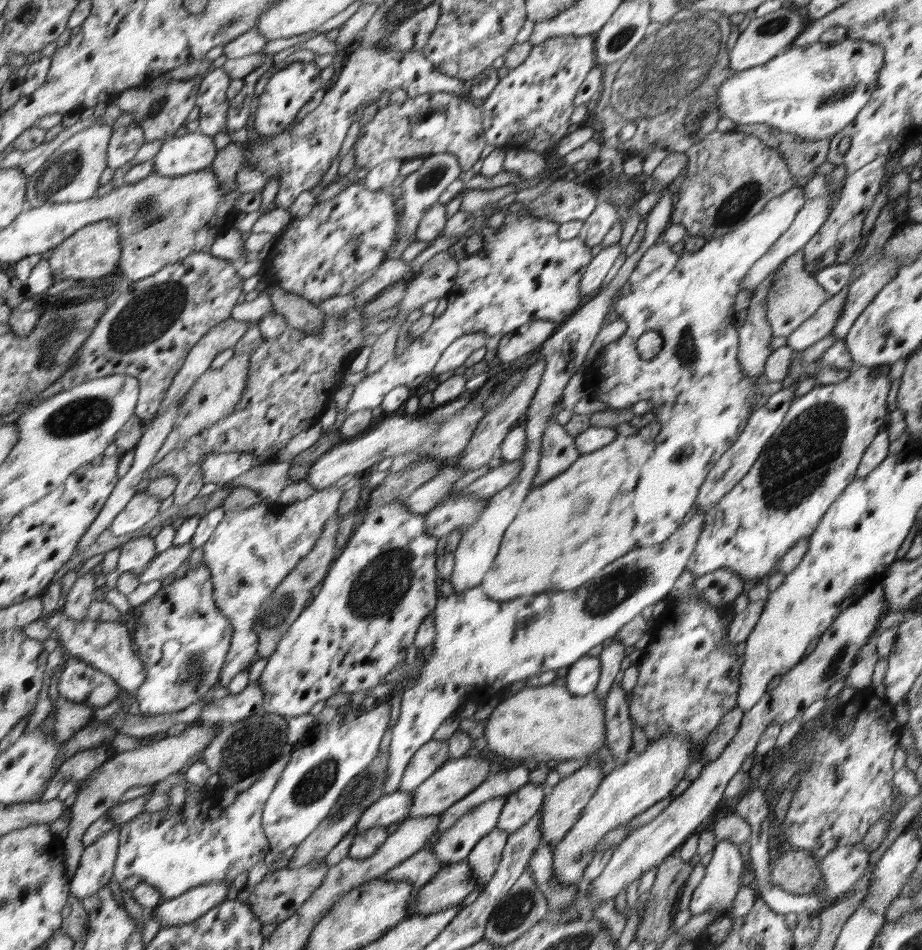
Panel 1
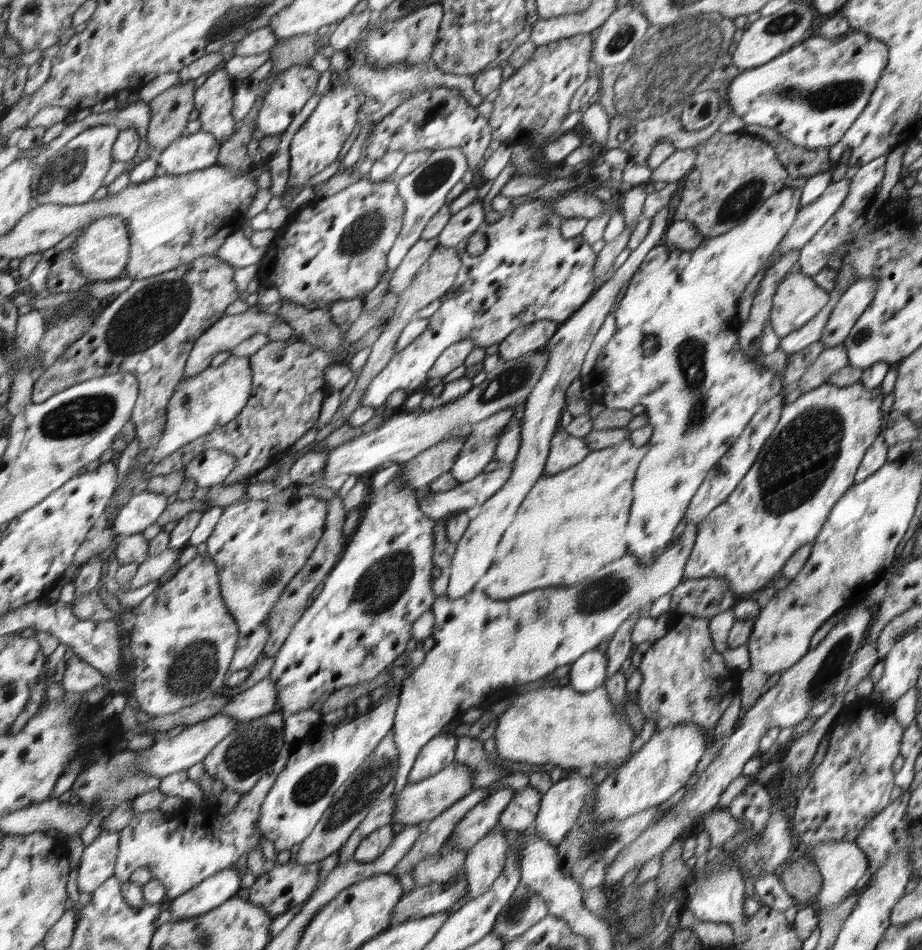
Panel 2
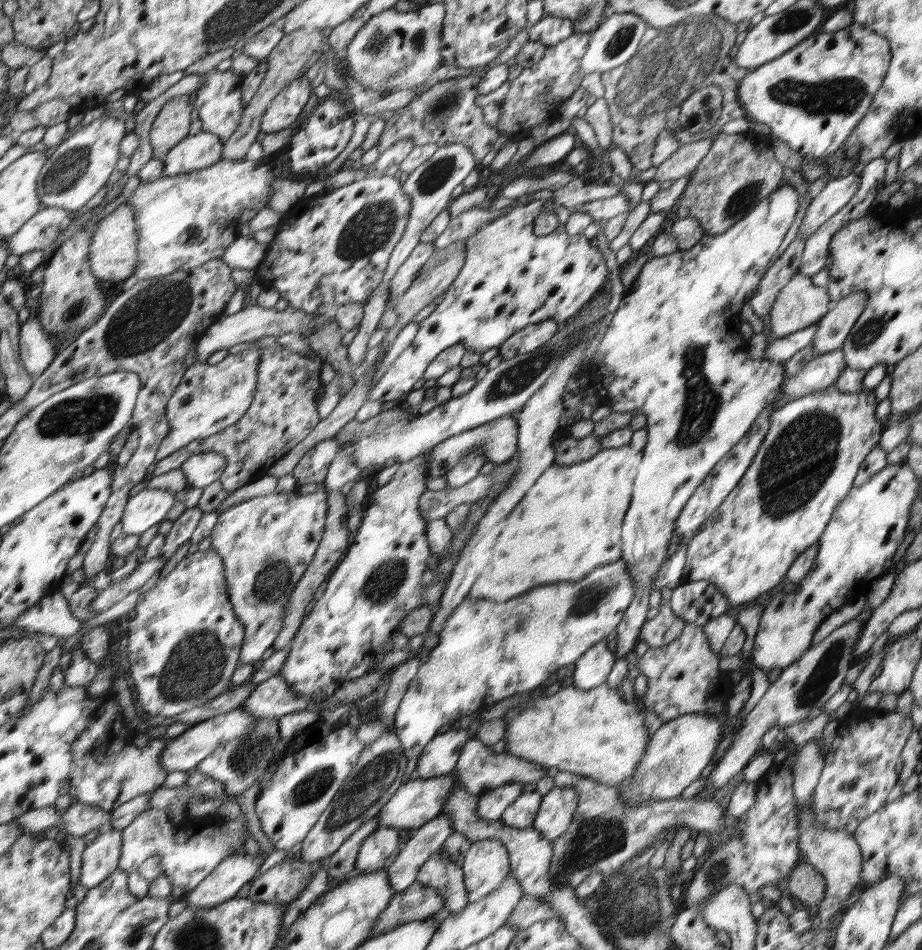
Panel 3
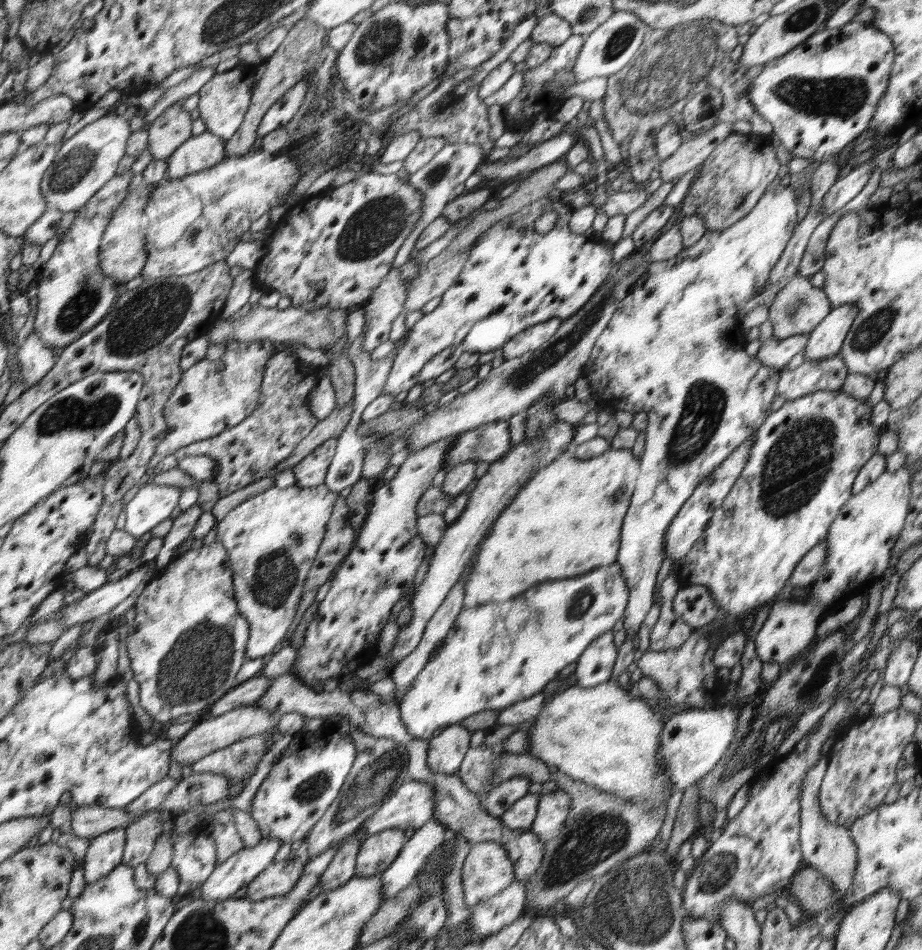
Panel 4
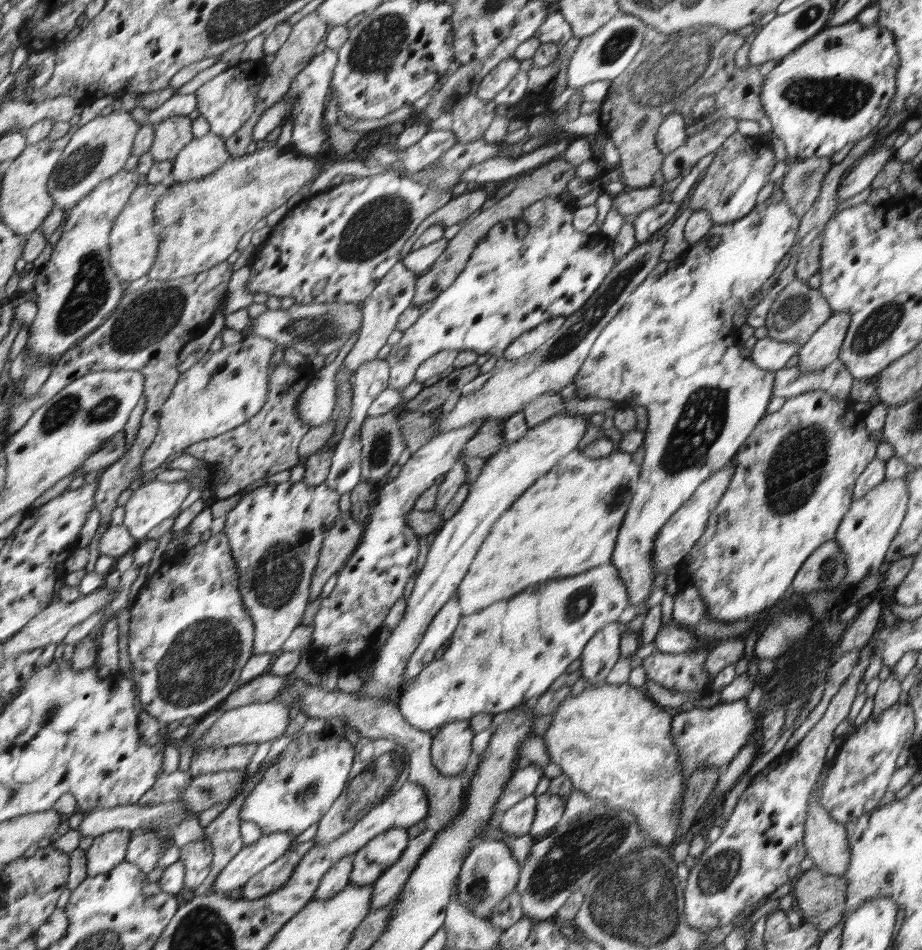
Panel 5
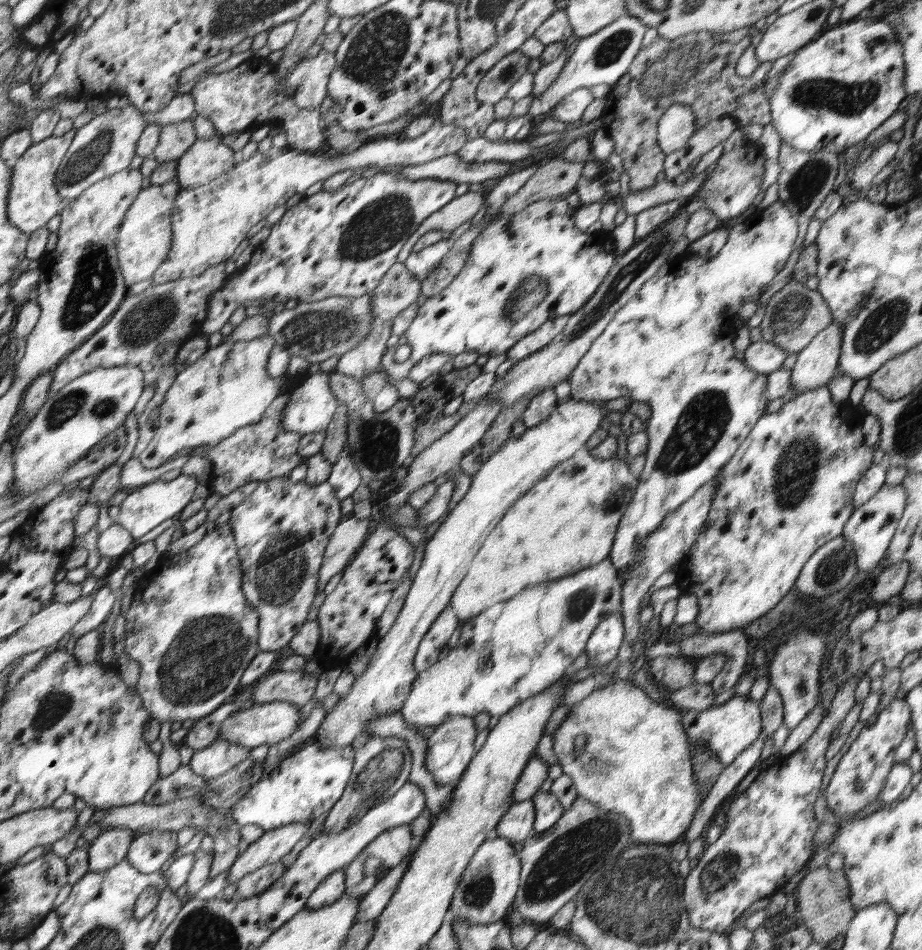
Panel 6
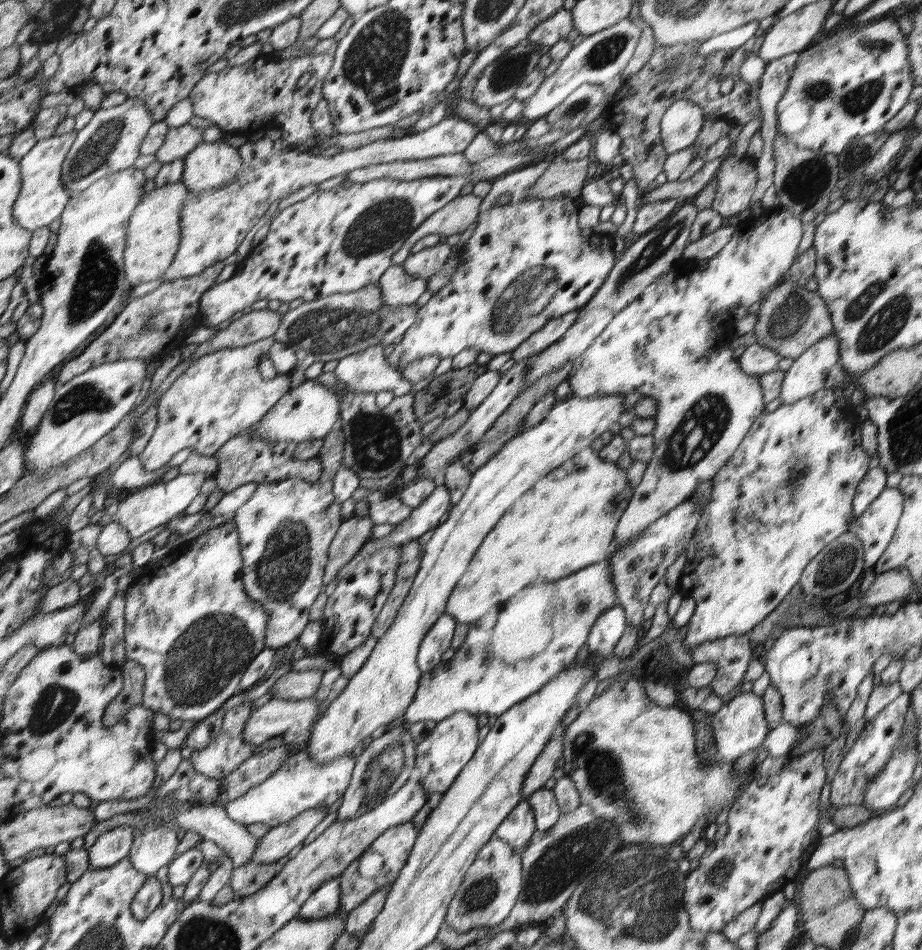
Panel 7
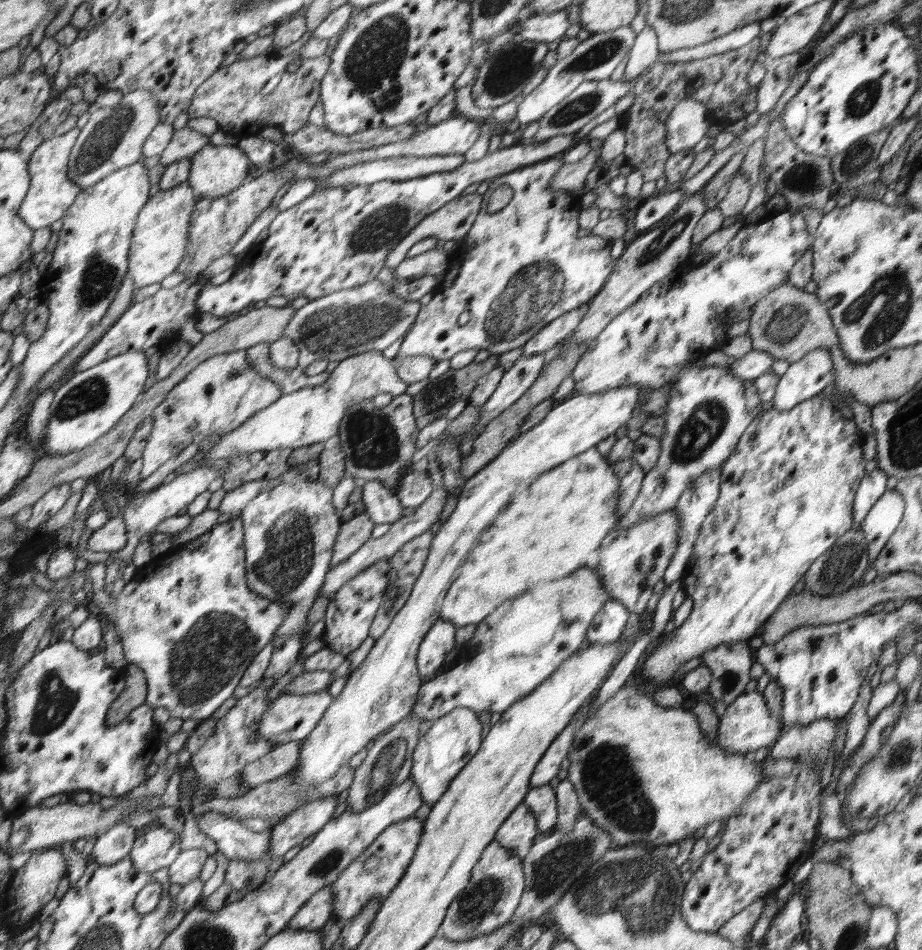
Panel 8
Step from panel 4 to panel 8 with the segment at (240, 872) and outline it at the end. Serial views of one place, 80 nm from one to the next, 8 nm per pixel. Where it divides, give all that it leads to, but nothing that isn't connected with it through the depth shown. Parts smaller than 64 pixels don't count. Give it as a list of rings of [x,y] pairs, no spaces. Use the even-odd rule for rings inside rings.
[[[338,796],[320,798],[290,812],[280,825],[271,828],[270,855],[284,857],[292,848],[316,835],[330,822],[337,807]]]

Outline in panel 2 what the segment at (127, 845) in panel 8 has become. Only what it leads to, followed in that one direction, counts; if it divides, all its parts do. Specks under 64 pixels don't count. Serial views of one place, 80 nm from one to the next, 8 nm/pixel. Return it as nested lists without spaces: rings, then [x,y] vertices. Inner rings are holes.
[[[119,831],[103,832],[86,848],[79,871],[81,893],[96,893],[116,873],[120,840]]]

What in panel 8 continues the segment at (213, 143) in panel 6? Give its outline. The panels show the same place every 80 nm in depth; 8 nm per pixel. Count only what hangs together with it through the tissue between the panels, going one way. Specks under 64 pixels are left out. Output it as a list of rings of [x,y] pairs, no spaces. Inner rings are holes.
[[[236,145],[203,146],[191,157],[191,169],[186,184],[192,187],[194,195],[216,198],[232,194],[241,188],[248,174],[248,158]]]

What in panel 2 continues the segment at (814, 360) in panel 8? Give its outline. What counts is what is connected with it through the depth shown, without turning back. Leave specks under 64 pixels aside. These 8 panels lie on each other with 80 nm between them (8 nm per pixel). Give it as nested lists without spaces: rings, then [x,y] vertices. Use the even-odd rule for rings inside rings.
[[[874,277],[863,278],[850,285],[840,297],[838,304],[822,331],[824,348],[836,348],[843,345],[853,326],[861,320],[862,314],[872,304],[878,285]]]

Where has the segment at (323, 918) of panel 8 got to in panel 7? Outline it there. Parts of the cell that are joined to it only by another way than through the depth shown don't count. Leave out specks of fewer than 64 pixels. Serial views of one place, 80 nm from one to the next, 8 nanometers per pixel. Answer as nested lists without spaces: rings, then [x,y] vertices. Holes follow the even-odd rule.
[[[340,880],[326,881],[316,893],[302,906],[298,917],[318,919],[334,914],[340,905]]]

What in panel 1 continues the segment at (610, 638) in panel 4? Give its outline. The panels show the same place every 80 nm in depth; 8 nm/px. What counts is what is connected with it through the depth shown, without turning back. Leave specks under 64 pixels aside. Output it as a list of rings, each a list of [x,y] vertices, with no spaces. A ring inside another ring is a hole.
[[[583,656],[569,666],[565,687],[578,696],[592,692],[600,680],[601,662],[598,656]]]

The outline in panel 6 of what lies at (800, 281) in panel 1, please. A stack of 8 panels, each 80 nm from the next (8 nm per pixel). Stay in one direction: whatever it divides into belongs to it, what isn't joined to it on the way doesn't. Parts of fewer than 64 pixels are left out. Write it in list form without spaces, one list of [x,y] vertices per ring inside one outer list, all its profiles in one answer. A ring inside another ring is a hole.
[[[792,280],[770,298],[759,329],[762,340],[788,351],[788,354],[798,354],[833,321],[833,313],[821,293]]]

